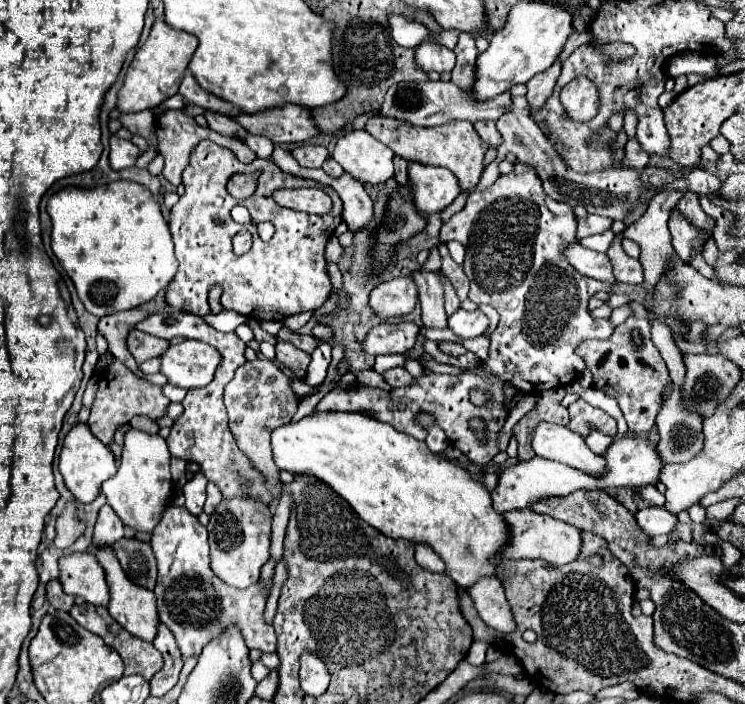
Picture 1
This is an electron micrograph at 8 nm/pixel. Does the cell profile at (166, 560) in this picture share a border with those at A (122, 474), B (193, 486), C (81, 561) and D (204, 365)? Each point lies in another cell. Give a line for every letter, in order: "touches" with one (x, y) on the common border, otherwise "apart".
A: touches (160, 518)
B: touches (189, 511)
C: apart
D: apart

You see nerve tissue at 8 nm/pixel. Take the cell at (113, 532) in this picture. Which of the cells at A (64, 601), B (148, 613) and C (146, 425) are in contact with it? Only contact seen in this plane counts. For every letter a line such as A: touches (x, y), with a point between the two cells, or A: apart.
A: apart
B: touches (102, 545)
C: apart

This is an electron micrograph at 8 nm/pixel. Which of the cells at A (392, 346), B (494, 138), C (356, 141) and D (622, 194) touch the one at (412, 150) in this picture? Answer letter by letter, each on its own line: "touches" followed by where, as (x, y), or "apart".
A: apart
B: touches (480, 136)
C: touches (380, 141)
D: touches (477, 183)

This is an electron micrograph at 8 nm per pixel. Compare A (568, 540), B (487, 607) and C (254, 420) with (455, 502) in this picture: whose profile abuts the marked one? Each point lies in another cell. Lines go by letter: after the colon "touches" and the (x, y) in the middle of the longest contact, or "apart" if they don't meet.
A: touches (507, 535)
B: touches (479, 579)
C: touches (271, 447)

